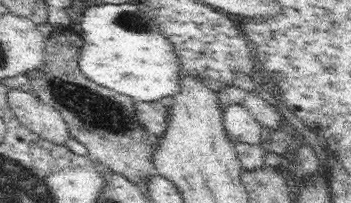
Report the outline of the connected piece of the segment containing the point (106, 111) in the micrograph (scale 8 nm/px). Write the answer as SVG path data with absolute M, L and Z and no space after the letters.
M73 28L56 29L46 39L47 59L44 65L38 71L28 74L33 77L28 88L46 105L62 114L72 137L86 147L87 155L104 170L104 173L116 173L136 185L146 185L157 173L157 146L150 145L148 137L151 133L137 116L132 99L107 87L96 85L81 70L79 59L83 45L84 40L80 32L74 31Z

